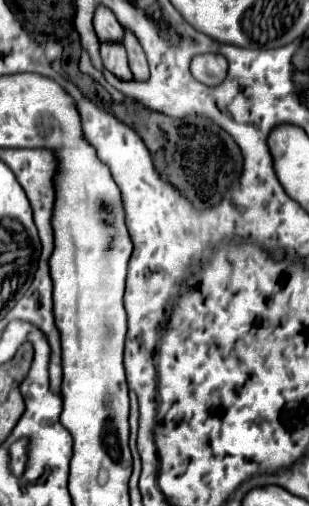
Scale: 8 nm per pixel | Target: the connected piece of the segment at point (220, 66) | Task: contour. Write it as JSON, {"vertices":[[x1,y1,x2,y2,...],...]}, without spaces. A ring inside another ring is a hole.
{"vertices":[[203,54,195,56,191,62,191,74,195,80,207,84,207,86,217,86,223,82,228,72,228,62,223,56,217,54]]}

